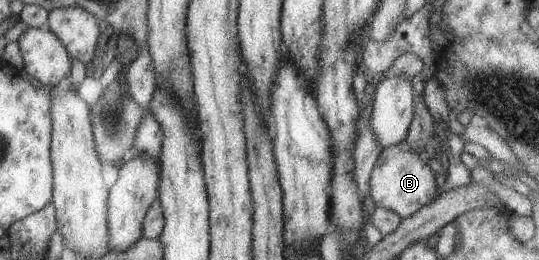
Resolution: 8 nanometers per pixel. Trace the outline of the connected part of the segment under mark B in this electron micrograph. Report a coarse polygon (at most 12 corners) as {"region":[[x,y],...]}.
{"region":[[410,143],[380,150],[375,207],[411,216],[439,194]]}

